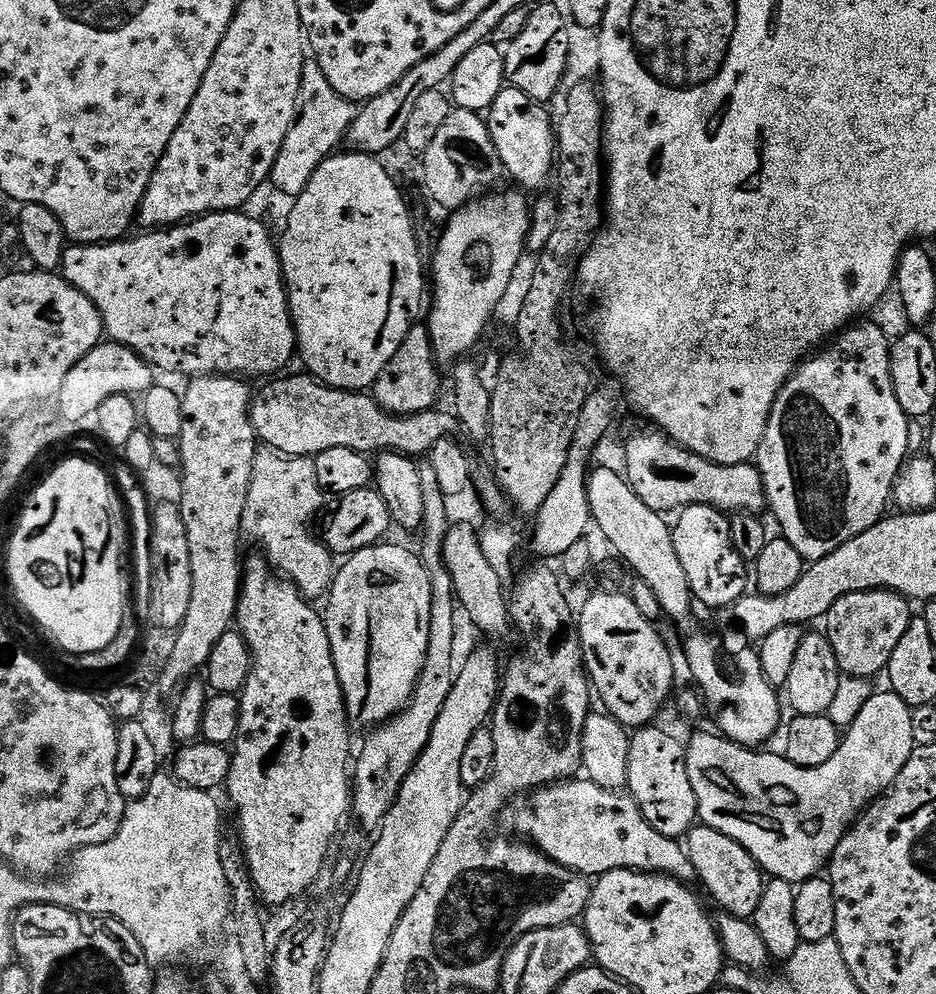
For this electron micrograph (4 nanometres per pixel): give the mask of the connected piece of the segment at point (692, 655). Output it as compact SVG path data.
M731 631L724 632L721 636L716 632L690 633L688 641L684 644L684 656L688 659L688 668L696 679L695 687L707 711L709 708L716 715L715 727L735 744L743 744L745 748L756 748L767 745L764 743L779 728L781 731L782 696L766 678L759 651L743 632Z

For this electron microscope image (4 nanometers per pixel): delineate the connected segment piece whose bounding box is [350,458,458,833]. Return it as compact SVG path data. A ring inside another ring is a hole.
M424 458L416 463L418 476L421 479L421 493L423 504L423 528L421 529L422 548L418 551L420 564L428 574L429 588L431 590L431 622L430 638L427 640L426 658L419 678L416 680L415 690L407 704L395 714L391 719L385 720L383 724L373 727L367 736L361 750L359 747L357 758L354 762L352 774L353 797L350 809L351 819L356 819L356 824L364 832L375 833L380 824L386 818L393 801L396 800L400 792L401 784L405 780L406 774L413 768L413 763L425 748L429 741L430 730L433 729L434 722L437 721L438 713L442 710L442 705L446 702L446 697L450 694L456 673L456 661L454 662L454 644L456 642L456 612L458 616L458 602L453 590L453 578L449 574L449 568L444 560L444 542L448 537L450 521L448 521L447 497L441 490L438 483L438 472L434 468L431 459Z

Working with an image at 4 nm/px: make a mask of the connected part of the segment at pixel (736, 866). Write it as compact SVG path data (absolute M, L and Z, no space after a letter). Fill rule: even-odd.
M696 826L686 837L686 851L696 871L696 880L704 883L705 890L712 895L713 902L722 907L720 909L743 920L755 917L758 902L762 902L766 876L741 844L718 830Z

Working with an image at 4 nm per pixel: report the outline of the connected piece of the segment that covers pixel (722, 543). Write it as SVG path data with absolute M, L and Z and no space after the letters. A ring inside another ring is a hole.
M691 504L689 508L679 509L676 518L676 524L674 520L671 525L674 550L678 550L678 559L682 561L682 570L686 570L693 597L708 608L729 609L750 588L750 572L744 569L746 562L738 550L734 550L734 542L730 542L729 517L716 508Z

